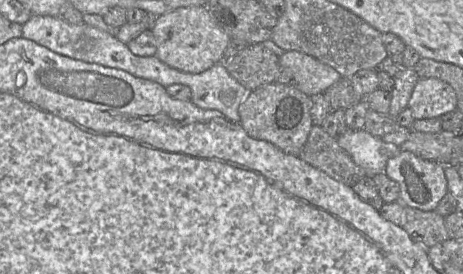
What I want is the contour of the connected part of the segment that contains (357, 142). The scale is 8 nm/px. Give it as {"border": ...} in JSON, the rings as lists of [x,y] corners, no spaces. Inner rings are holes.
{"border":[[[346,129],[336,141],[350,155],[354,163],[364,170],[366,176],[385,173],[391,151],[398,150],[389,147],[380,137],[373,136],[364,129]]]}

